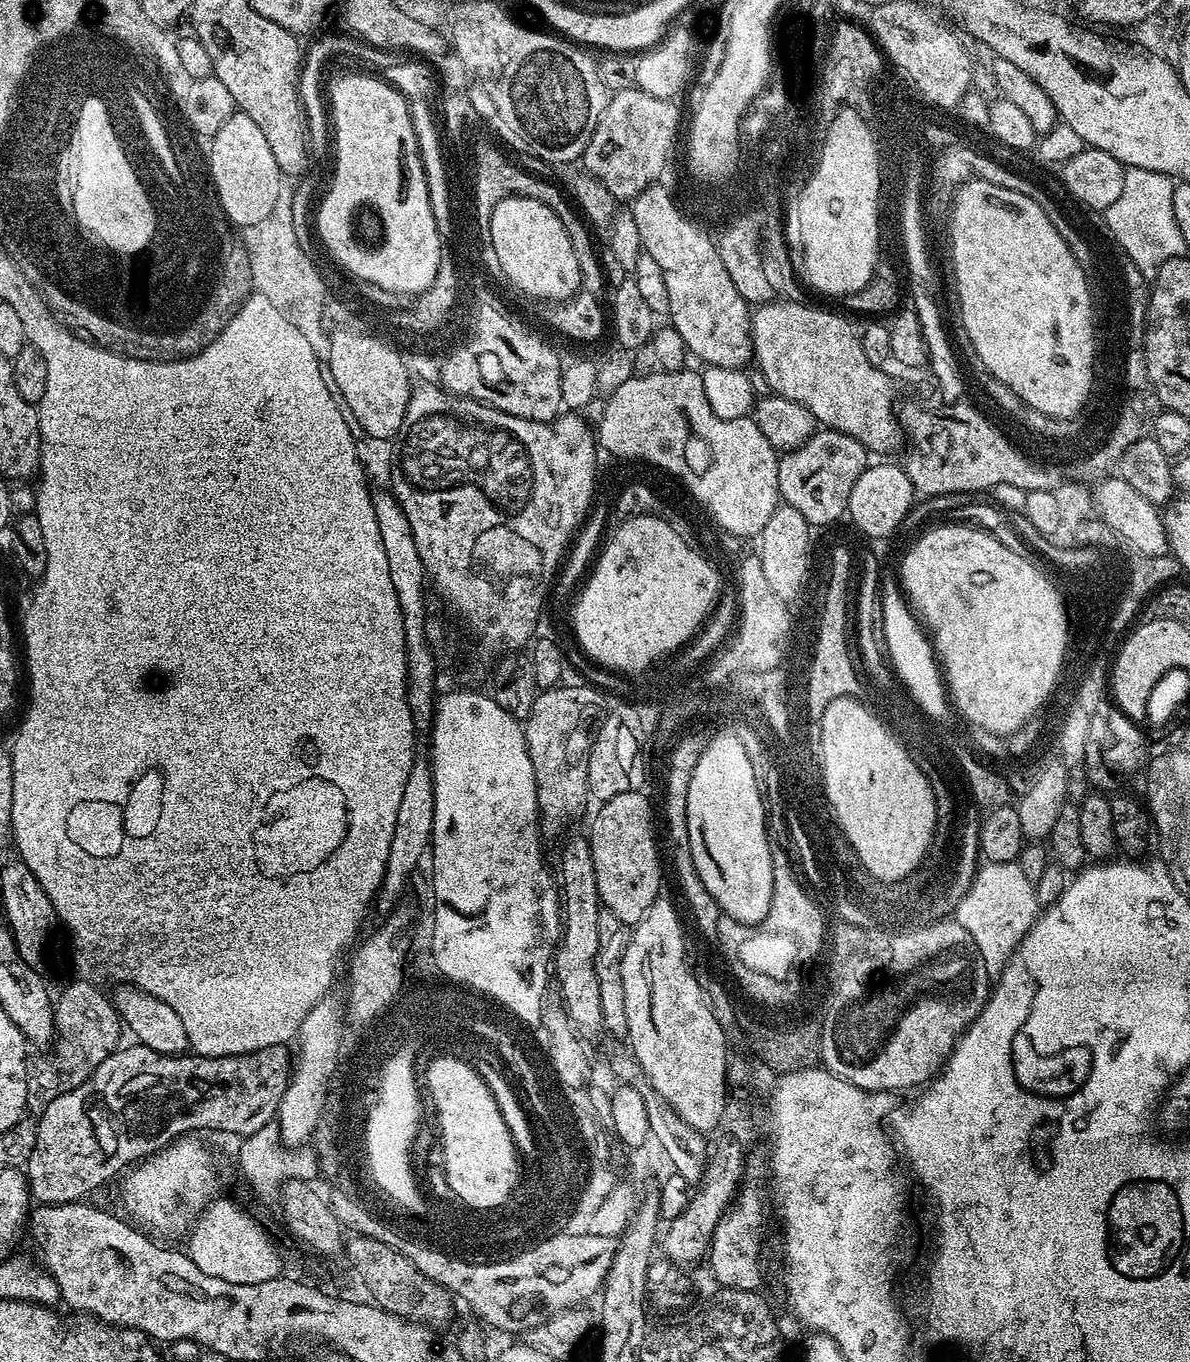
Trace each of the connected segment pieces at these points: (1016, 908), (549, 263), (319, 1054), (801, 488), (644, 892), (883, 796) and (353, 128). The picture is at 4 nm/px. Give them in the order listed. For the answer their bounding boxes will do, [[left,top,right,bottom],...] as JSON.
[[954,884,1042,974],[490,196,581,301],[276,996,340,1147],[779,427,870,526],[590,790,661,926],[824,696,938,884],[322,76,439,294]]

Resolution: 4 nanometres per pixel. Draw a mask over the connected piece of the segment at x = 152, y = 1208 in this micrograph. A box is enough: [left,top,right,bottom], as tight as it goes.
[120,1134,220,1237]

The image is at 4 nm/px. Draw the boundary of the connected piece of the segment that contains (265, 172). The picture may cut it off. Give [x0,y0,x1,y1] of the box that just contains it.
[206,110,282,229]

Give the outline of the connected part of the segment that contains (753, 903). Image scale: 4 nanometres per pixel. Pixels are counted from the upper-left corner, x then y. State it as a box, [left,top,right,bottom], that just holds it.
[686,732,774,924]

